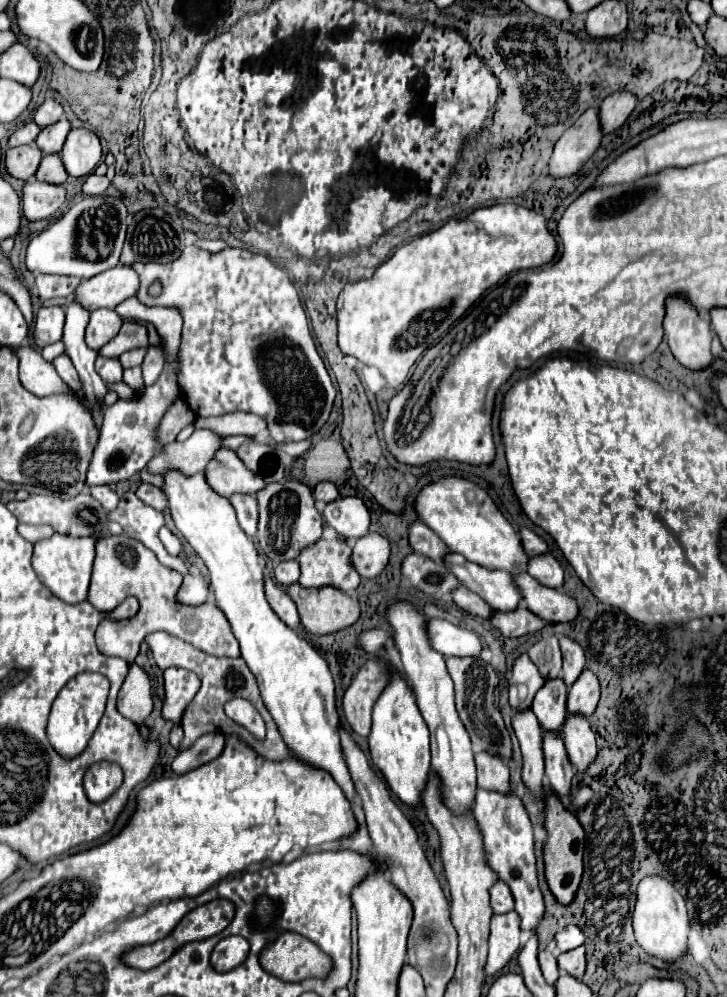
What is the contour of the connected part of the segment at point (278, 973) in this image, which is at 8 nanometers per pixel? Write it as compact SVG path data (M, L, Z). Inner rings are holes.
M280 931L260 953L260 965L282 981L304 981L308 977L328 977L332 971L332 957L326 957L316 943L306 937Z

